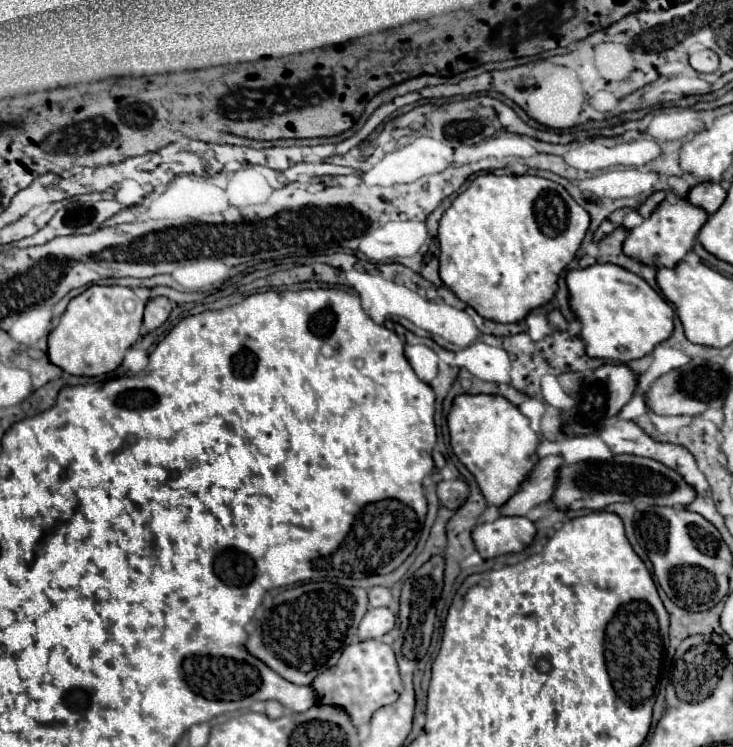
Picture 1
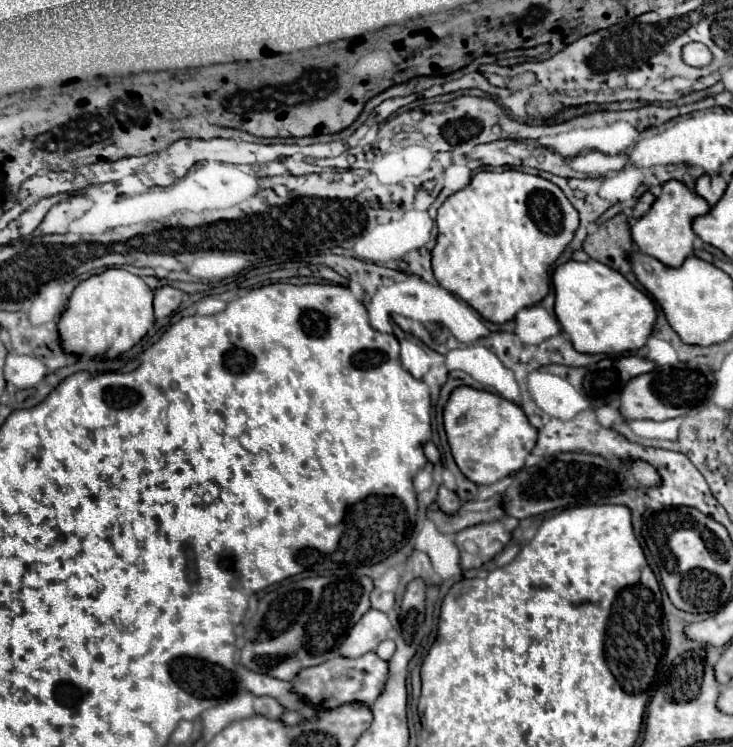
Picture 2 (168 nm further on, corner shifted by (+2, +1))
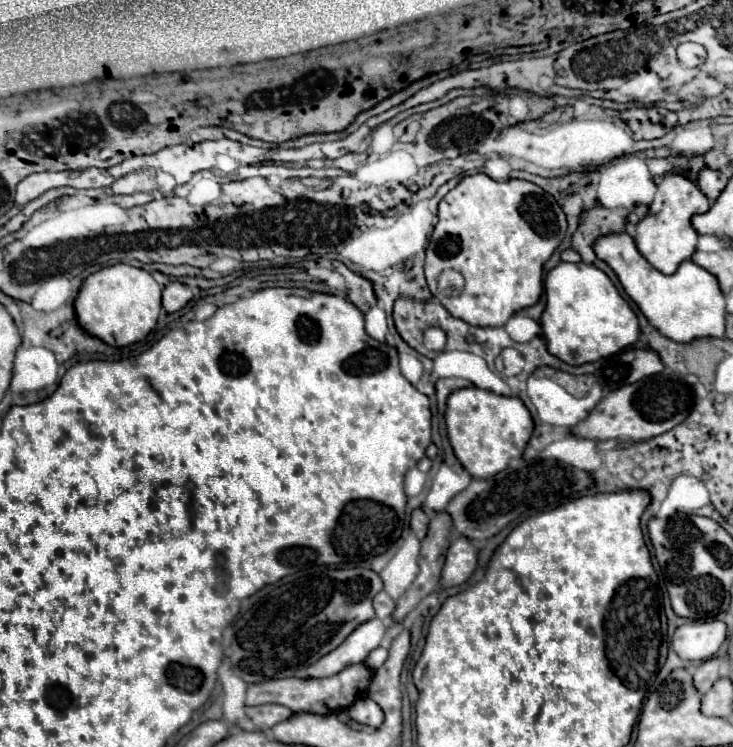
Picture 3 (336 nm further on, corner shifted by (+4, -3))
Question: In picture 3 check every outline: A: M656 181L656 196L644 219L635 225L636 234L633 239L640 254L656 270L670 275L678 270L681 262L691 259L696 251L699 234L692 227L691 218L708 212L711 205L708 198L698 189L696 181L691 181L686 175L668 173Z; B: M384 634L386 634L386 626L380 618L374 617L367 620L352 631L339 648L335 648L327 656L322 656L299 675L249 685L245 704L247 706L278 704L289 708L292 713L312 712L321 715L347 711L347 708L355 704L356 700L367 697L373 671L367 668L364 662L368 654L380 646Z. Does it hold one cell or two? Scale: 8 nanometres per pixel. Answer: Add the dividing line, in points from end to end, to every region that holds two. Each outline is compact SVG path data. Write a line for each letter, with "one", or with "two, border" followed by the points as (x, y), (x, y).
A: one
B: two, border (363, 663), (361, 661), (353, 663), (331, 675), (323, 677), (302, 676), (299, 674)

